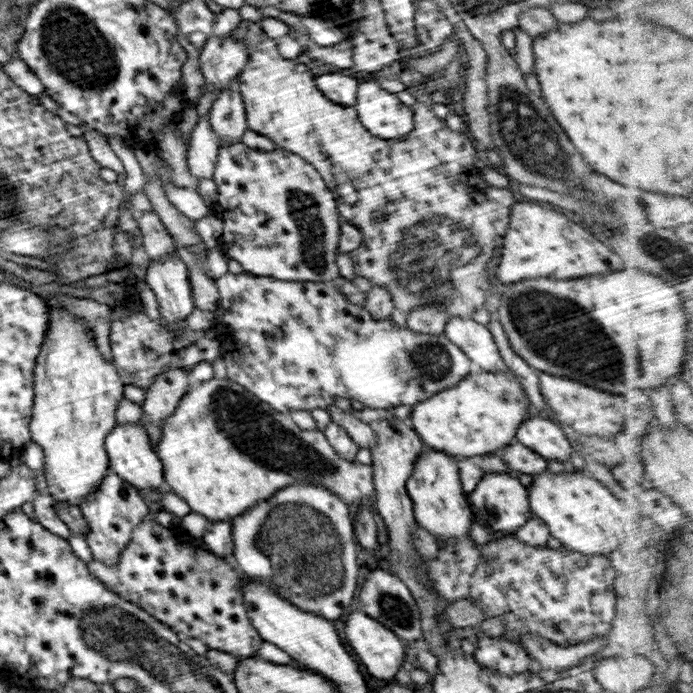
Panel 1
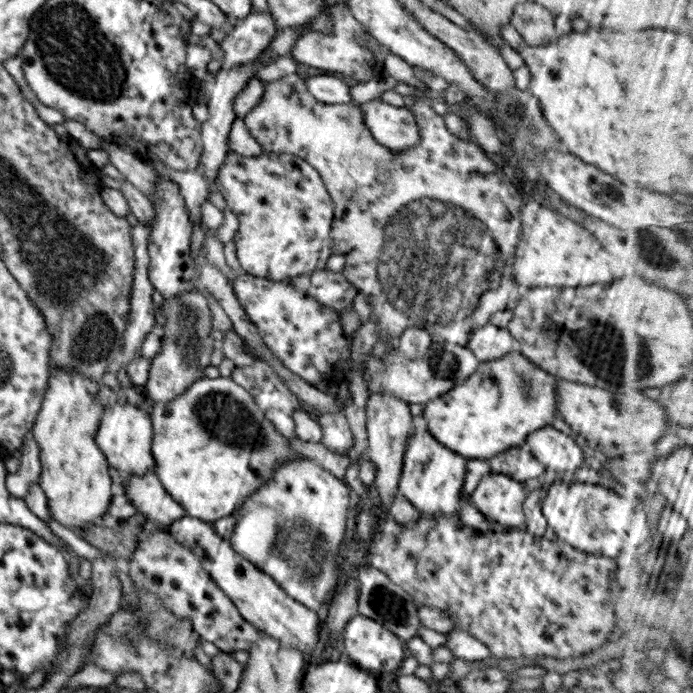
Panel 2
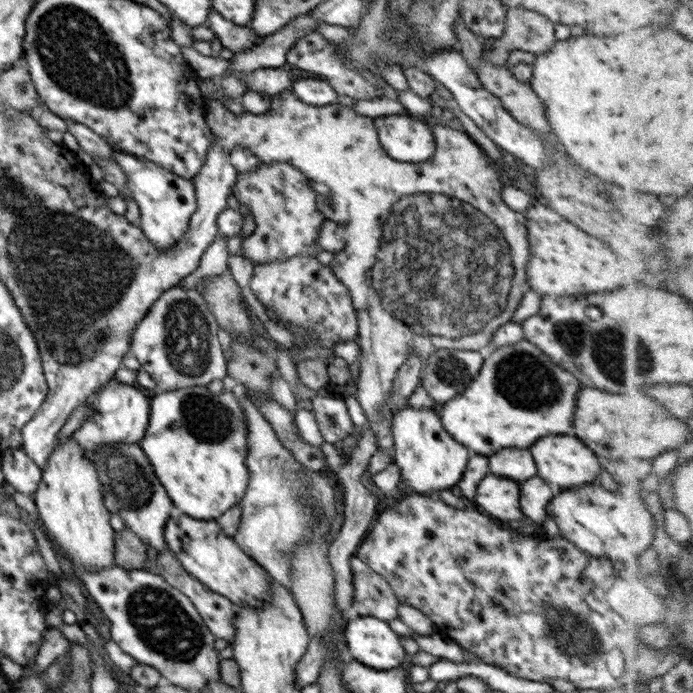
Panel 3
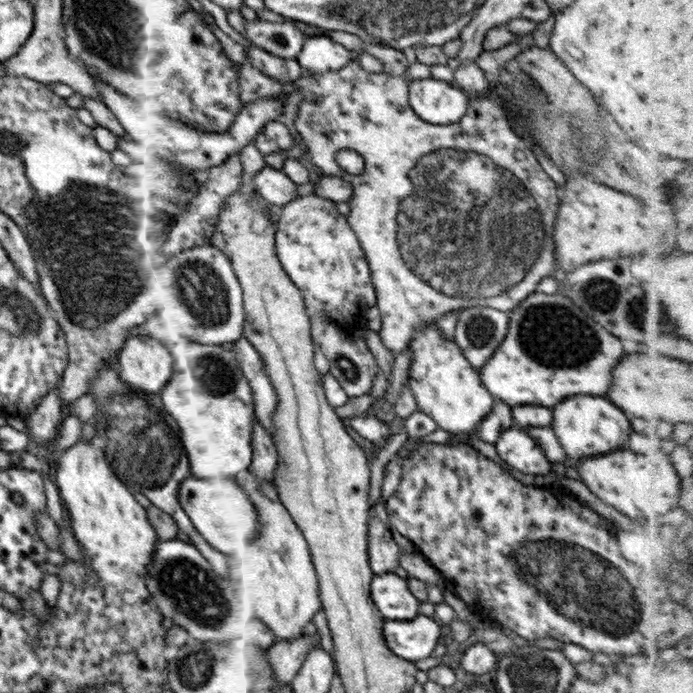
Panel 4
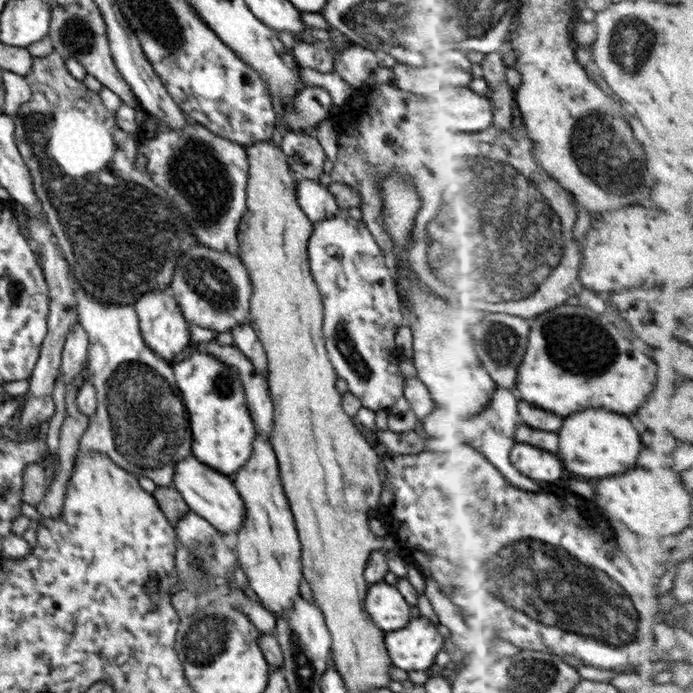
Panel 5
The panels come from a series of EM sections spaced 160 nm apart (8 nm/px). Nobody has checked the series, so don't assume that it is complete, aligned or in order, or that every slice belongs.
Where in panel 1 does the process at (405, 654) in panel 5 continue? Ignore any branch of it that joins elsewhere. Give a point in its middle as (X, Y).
(293, 689)

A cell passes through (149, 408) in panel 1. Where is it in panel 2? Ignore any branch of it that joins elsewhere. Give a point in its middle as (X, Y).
(187, 346)

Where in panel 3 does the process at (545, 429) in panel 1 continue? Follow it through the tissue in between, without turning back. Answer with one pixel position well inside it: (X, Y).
(564, 461)

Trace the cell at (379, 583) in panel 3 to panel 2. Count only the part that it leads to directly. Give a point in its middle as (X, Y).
(380, 599)

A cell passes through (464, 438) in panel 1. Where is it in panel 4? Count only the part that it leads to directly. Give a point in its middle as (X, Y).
(553, 349)

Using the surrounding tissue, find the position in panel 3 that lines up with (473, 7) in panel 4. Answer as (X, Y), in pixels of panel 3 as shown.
(451, 51)

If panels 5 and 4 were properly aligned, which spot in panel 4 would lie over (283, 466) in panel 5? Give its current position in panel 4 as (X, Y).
(276, 462)

